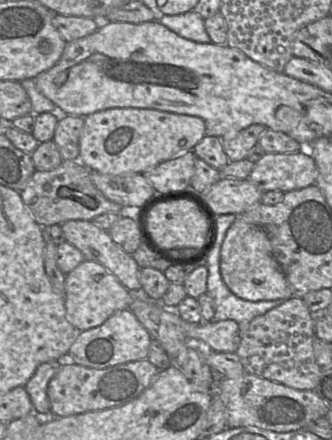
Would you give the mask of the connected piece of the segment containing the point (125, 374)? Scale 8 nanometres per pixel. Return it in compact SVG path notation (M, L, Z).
M147 359L105 369L93 369L71 361L64 361L47 388L51 404L51 417L68 417L124 405L146 390L158 373L159 369Z

